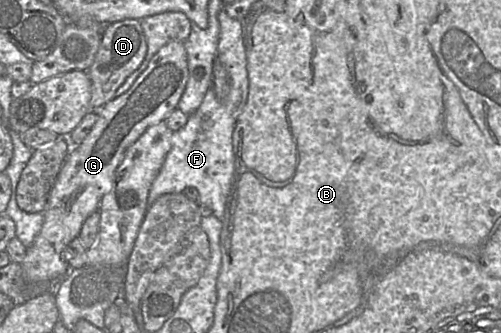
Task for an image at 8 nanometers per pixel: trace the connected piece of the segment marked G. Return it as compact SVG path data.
M172 41L161 47L151 58L147 68L121 96L115 97L98 110L98 118L91 131L78 146L73 146L50 191L43 211L44 223L34 243L27 248L21 266L31 282L59 280L71 270L65 261L65 248L79 236L83 222L99 210L102 197L109 192L115 171L126 150L152 125L163 121L178 105L189 77L187 53L183 42Z

